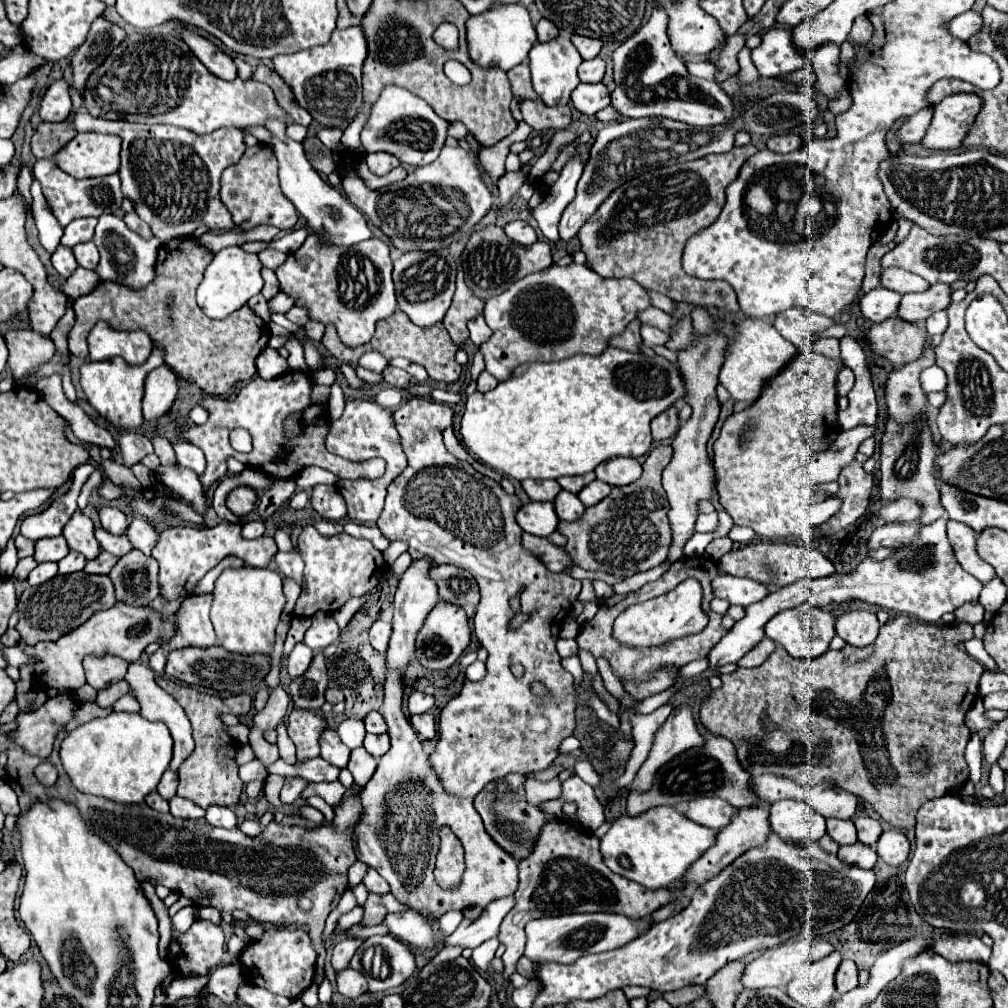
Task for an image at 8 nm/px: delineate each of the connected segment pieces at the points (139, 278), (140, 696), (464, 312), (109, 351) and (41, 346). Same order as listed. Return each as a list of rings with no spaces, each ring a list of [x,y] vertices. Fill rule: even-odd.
[[[103,215],[103,217],[99,217],[99,223],[97,223],[97,229],[93,235],[93,243],[97,245],[97,249],[101,253],[101,261],[95,267],[95,273],[103,281],[121,281],[123,285],[127,285],[131,289],[141,289],[147,283],[151,283],[155,261],[157,261],[157,249],[161,245],[159,239],[155,239],[155,237],[143,239],[141,235],[131,231],[121,217]]]
[[[129,663],[129,669],[127,669],[127,675],[125,675],[125,681],[129,683],[129,689],[131,693],[135,695],[135,699],[139,701],[141,705],[141,717],[145,717],[147,721],[161,721],[169,727],[171,731],[171,737],[175,741],[175,747],[173,747],[173,759],[171,759],[171,769],[177,771],[179,765],[191,755],[191,749],[195,749],[195,741],[193,741],[193,735],[191,735],[191,723],[183,711],[183,707],[169,695],[165,693],[157,681],[155,681],[155,673],[147,667],[147,665],[141,665],[141,663]]]
[[[461,261],[458,264],[456,275],[456,290],[453,296],[453,303],[443,319],[451,339],[455,341],[455,345],[459,349],[463,349],[463,345],[467,343],[469,339],[469,331],[467,331],[467,321],[479,317],[483,313],[483,307],[485,307],[485,301],[475,297],[471,293],[471,289],[465,285],[463,276],[465,273],[462,268]]]
[[[99,321],[89,337],[89,359],[101,361],[111,359],[115,355],[123,357],[129,365],[141,365],[153,351],[151,337],[143,329],[133,331],[117,331],[109,323]]]
[[[31,329],[9,331],[5,341],[9,347],[9,367],[15,381],[23,381],[27,375],[35,375],[39,367],[51,361],[55,355],[53,341]]]

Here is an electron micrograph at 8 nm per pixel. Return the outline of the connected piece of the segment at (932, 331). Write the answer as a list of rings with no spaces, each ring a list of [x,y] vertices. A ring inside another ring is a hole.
[[[939,311],[925,321],[929,335],[943,335],[947,329],[947,311]]]

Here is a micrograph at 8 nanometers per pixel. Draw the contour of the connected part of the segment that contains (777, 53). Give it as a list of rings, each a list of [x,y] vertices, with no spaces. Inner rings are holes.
[[[771,27],[763,35],[761,45],[751,51],[751,59],[761,77],[787,75],[807,65],[791,45],[791,31],[779,27]]]

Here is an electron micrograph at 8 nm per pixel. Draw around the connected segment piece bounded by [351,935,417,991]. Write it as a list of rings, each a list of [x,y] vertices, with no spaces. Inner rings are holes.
[[[375,935],[369,937],[365,941],[363,947],[357,949],[357,957],[351,959],[351,967],[361,971],[367,977],[369,983],[369,991],[387,991],[387,989],[395,989],[399,985],[403,985],[407,979],[417,975],[417,965],[415,965],[415,955],[401,943],[397,941],[393,935]],[[369,947],[383,947],[389,953],[389,965],[391,965],[391,973],[385,981],[375,979],[365,967],[363,967],[363,953]]]

